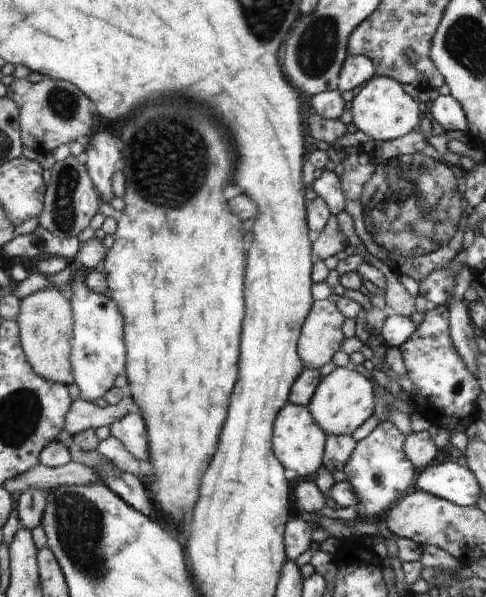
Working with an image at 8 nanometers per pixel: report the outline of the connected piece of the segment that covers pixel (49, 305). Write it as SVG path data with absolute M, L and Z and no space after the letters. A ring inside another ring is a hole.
M56 288L38 291L21 301L20 326L24 350L37 373L46 380L70 386L76 383L72 351L76 336L75 310L71 300Z

